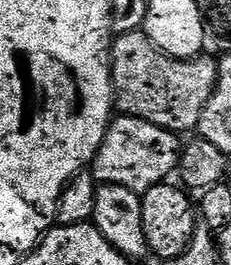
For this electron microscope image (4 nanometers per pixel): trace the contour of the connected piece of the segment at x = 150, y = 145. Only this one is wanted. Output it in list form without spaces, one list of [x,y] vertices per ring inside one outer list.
[[[120,115],[108,125],[108,132],[90,164],[97,184],[126,185],[137,193],[149,191],[154,185],[165,182],[177,170],[180,162],[181,140],[177,132],[167,131],[150,121]]]

